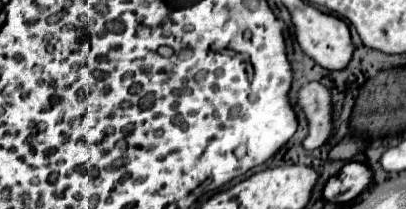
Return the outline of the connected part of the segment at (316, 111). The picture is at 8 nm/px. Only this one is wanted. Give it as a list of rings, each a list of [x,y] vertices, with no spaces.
[[[308,83],[298,89],[296,101],[308,121],[308,135],[302,141],[302,147],[316,149],[326,143],[332,129],[330,91],[320,83]]]

